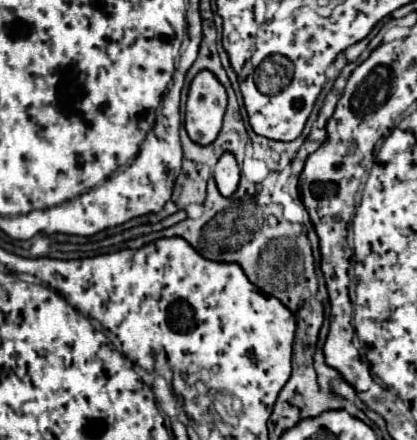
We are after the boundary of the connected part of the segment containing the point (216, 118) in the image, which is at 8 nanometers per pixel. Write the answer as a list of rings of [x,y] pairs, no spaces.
[[[209,71],[197,73],[187,95],[185,129],[191,141],[199,145],[211,145],[223,125],[227,109],[227,93],[217,77]]]

